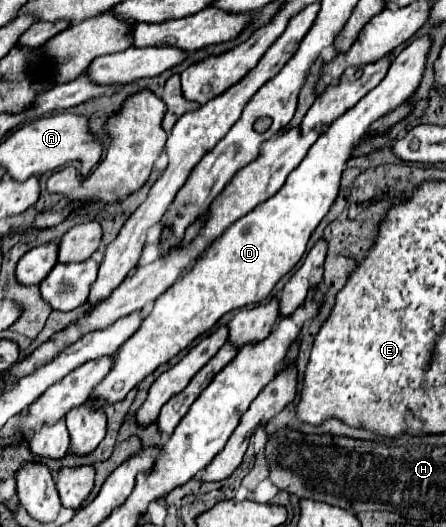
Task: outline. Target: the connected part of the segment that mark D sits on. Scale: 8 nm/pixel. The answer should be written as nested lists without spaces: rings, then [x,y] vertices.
[[[428,36],[416,38],[394,58],[392,64],[390,64],[390,58],[386,56],[374,64],[366,64],[362,70],[348,68],[342,74],[338,86],[330,86],[324,94],[320,94],[314,100],[308,114],[304,116],[300,124],[300,132],[326,128],[336,118],[338,120],[330,128],[326,128],[322,136],[312,144],[306,158],[288,176],[286,184],[272,198],[258,204],[252,212],[236,220],[218,240],[214,240],[206,248],[202,258],[194,262],[194,266],[186,270],[180,276],[180,280],[176,280],[176,284],[170,286],[156,300],[150,316],[122,344],[116,358],[104,356],[102,360],[90,360],[78,366],[60,382],[52,384],[38,400],[34,400],[28,406],[28,416],[16,426],[16,430],[20,432],[20,440],[28,438],[28,432],[34,432],[36,428],[44,424],[52,424],[64,418],[70,408],[84,404],[88,398],[96,400],[100,406],[122,400],[136,384],[140,384],[160,364],[168,362],[180,350],[190,346],[194,338],[208,332],[226,312],[248,306],[248,304],[258,304],[264,298],[268,298],[274,284],[298,264],[298,260],[306,252],[306,244],[312,232],[316,230],[320,220],[326,216],[326,212],[334,204],[338,196],[338,188],[340,188],[340,178],[342,178],[348,158],[352,156],[352,150],[364,138],[364,134],[374,124],[374,120],[398,108],[398,104],[406,102],[412,96],[412,92],[418,88],[424,66],[426,66],[428,48],[430,48]]]

